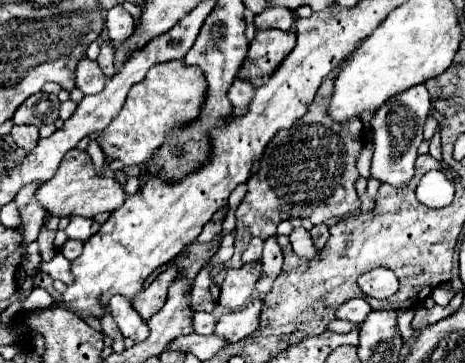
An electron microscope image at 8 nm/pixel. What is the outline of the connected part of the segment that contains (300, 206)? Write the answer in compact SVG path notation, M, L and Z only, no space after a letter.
M338 68L326 76L306 116L302 116L294 128L278 132L266 146L266 152L260 158L260 170L248 180L248 194L236 208L238 222L234 256L214 278L216 286L220 286L226 278L226 270L242 268L242 252L254 236L262 240L276 236L278 222L288 218L302 218L318 224L332 216L354 214L360 210L354 184L360 178L356 160L364 146L364 124L360 118L348 120L346 124L332 124L330 116L326 116L330 92L334 88L334 76L338 76Z

